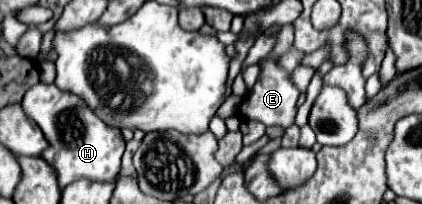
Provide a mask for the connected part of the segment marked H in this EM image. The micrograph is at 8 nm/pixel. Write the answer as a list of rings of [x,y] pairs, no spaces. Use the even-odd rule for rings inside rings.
[[[39,82],[31,90],[27,90],[21,104],[25,114],[37,122],[51,144],[51,148],[43,152],[43,158],[55,168],[61,188],[79,178],[113,180],[119,176],[121,156],[125,152],[123,134],[119,128],[101,122],[101,118],[95,116],[95,112],[83,102],[83,98],[59,90],[55,84]]]

